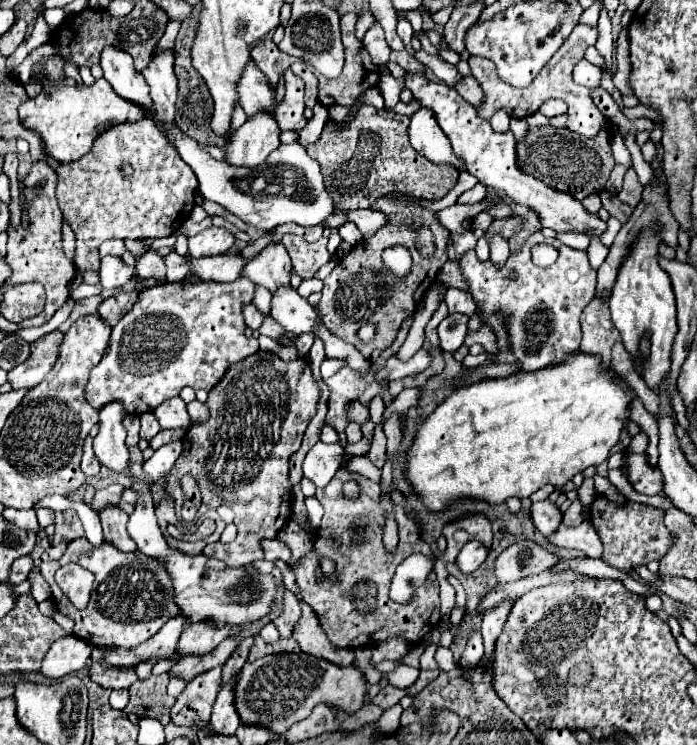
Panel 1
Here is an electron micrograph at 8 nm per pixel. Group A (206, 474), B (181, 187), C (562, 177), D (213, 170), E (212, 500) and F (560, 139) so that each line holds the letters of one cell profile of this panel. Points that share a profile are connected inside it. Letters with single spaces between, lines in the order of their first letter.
A E
B
C F
D

